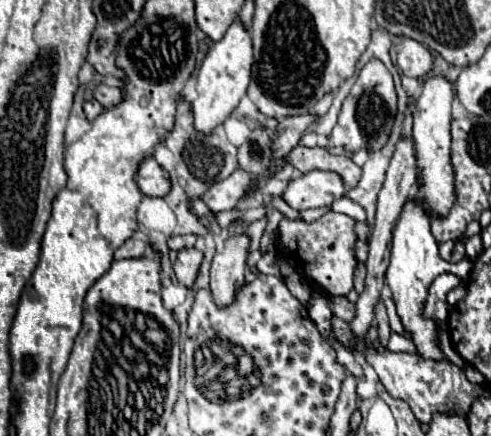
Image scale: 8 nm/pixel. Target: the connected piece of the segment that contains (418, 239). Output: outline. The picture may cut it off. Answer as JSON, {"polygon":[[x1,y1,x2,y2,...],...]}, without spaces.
{"polygon":[[407,201,401,215,399,215,395,231,393,231,391,263,389,263,385,281,387,281,387,285,393,293,393,301,395,301,395,307,397,307,397,315,403,323,403,329,415,345,415,349,417,349,415,353,421,355,423,359,433,359,433,361,445,359,445,355,441,351,441,345,439,345,439,323,437,323,437,319,423,317,423,307,425,307,429,285,433,283,435,277,439,277,445,271,451,271,459,277,467,277,471,267,473,265,471,265,471,261,467,263,467,259,459,261,457,265,441,259,439,249,437,249,437,241,435,241,435,237,431,235,431,229,429,229,427,215,419,207,419,203]]}

